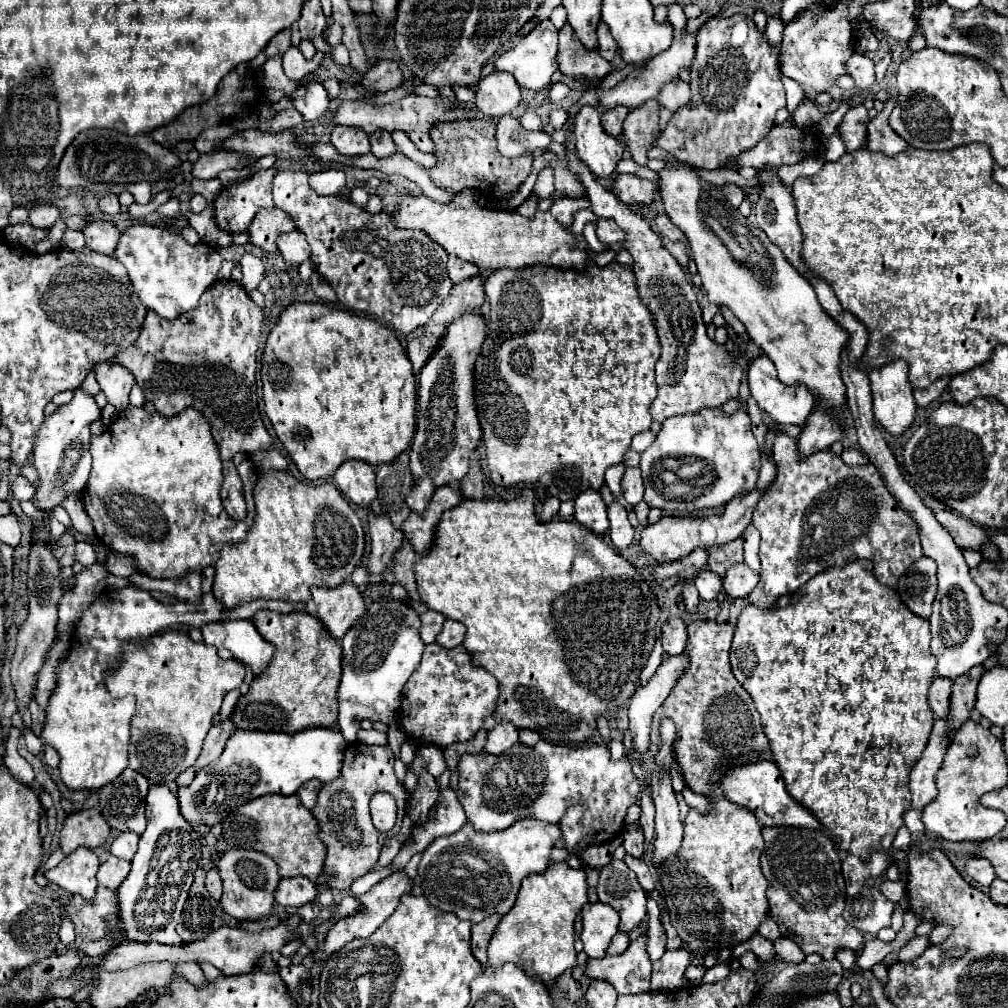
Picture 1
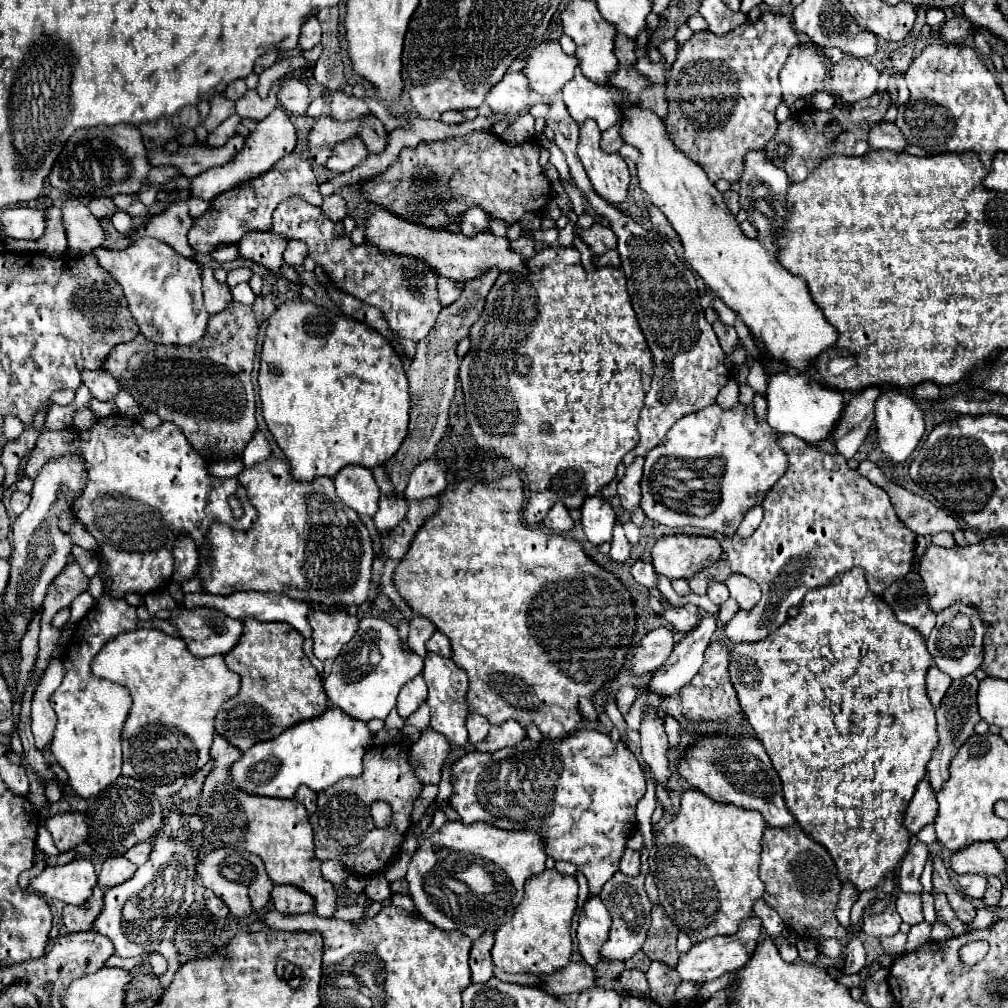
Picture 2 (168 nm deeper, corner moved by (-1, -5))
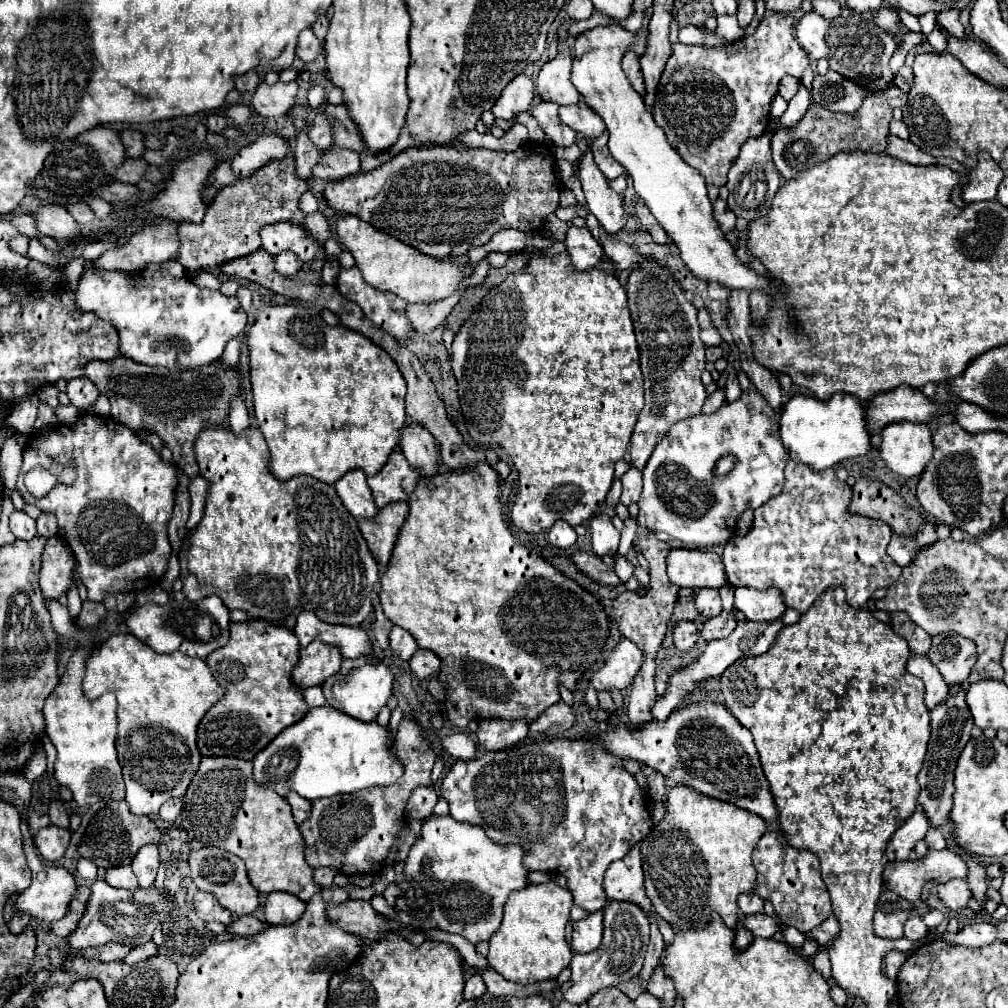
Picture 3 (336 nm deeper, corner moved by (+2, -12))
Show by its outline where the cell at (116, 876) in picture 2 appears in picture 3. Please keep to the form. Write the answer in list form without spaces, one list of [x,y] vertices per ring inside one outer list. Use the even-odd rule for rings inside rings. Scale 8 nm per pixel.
[[[117,866],[117,868],[109,868],[107,870],[107,878],[105,882],[113,888],[125,888],[125,890],[137,890],[137,878],[131,870],[131,866]]]

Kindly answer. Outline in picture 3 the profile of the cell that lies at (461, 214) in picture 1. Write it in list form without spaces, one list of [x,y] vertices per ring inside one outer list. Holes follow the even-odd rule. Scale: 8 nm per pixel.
[[[343,216],[337,220],[337,240],[341,246],[345,246],[353,258],[355,266],[361,270],[367,284],[373,284],[373,288],[381,292],[393,292],[407,304],[431,304],[443,298],[449,298],[459,282],[461,282],[461,266],[455,262],[441,262],[437,258],[425,256],[415,248],[409,248],[407,244],[395,240],[393,236],[387,236],[385,232],[373,228],[371,224],[363,222],[357,216]]]

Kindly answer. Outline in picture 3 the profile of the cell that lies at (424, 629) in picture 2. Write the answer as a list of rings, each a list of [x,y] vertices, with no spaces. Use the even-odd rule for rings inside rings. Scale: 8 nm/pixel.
[[[393,626],[391,632],[389,632],[389,648],[391,648],[393,656],[399,662],[407,662],[415,654],[417,642],[415,642],[415,638],[407,630],[403,630],[399,626]]]

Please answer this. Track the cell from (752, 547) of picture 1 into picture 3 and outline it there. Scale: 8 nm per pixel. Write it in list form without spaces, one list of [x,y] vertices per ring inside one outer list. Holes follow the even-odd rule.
[[[729,372],[727,376],[727,384],[725,384],[725,398],[727,402],[735,402],[741,396],[741,388],[739,388],[739,380],[735,372]]]

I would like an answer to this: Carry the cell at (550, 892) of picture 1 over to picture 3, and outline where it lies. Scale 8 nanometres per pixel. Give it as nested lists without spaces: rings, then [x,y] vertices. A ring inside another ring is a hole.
[[[555,882],[531,884],[523,890],[513,892],[505,904],[501,928],[489,940],[489,966],[497,970],[505,980],[525,986],[541,980],[555,980],[561,970],[569,968],[571,960],[571,948],[565,940],[571,906],[571,892],[557,886]]]

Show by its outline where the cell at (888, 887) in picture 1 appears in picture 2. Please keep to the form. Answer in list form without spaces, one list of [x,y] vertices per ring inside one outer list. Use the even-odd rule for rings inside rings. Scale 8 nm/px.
[[[898,893],[896,895],[896,911],[900,913],[902,921],[906,921],[908,925],[916,925],[920,921],[924,921],[922,917],[922,901],[918,893]]]

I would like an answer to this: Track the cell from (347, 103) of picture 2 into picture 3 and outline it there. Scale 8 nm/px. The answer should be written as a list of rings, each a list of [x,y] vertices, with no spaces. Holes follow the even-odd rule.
[[[317,114],[315,118],[313,118],[313,122],[307,126],[307,136],[309,136],[309,140],[319,148],[319,150],[323,150],[323,148],[329,148],[331,144],[333,144],[333,134],[331,134],[331,124],[327,122],[327,116],[325,114]]]

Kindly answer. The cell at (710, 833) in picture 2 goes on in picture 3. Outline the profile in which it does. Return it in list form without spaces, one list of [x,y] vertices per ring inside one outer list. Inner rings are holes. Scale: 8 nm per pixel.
[[[685,786],[671,788],[665,806],[667,808],[663,820],[641,842],[645,890],[657,914],[665,918],[673,928],[697,928],[709,922],[711,912],[717,912],[729,928],[735,928],[739,920],[737,896],[755,888],[757,872],[751,862],[751,852],[759,838],[765,834],[765,820],[753,812],[745,812],[733,804],[713,800],[711,796]]]

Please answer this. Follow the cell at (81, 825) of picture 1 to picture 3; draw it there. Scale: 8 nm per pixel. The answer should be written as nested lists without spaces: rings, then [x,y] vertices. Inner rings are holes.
[[[57,826],[41,828],[41,830],[37,830],[37,834],[35,834],[37,852],[39,852],[39,856],[41,856],[43,860],[47,860],[47,862],[59,860],[59,858],[65,854],[65,850],[67,850],[69,840],[71,840],[69,830],[57,828]]]

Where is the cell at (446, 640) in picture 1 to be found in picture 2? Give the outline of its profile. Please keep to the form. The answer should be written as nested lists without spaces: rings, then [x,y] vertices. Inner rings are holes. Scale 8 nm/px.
[[[440,631],[432,635],[432,639],[426,643],[426,649],[432,653],[438,653],[438,655],[444,655],[444,657],[452,655],[452,643]]]

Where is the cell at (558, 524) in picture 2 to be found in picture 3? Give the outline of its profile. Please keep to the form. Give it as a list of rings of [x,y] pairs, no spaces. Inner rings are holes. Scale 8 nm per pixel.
[[[557,520],[553,524],[553,528],[549,530],[549,544],[555,548],[567,550],[575,544],[575,540],[577,540],[577,534],[565,520]]]

